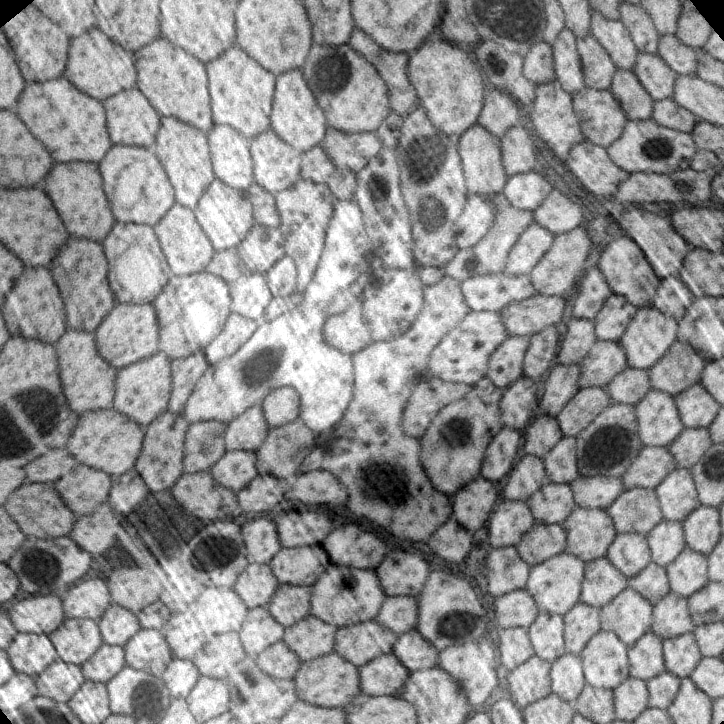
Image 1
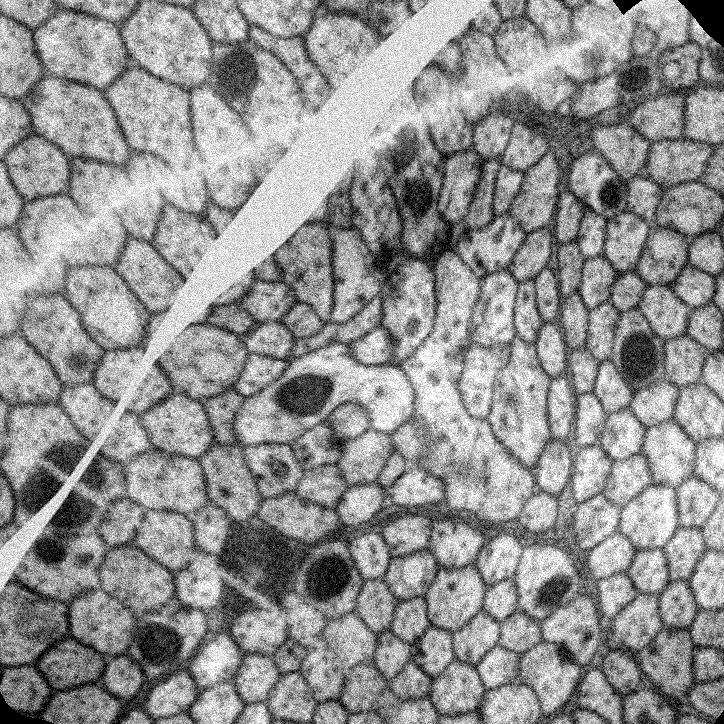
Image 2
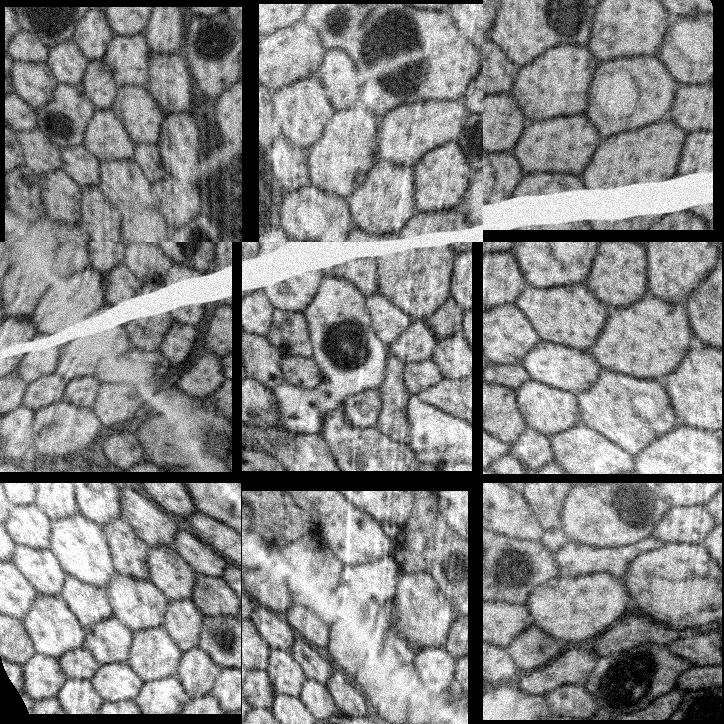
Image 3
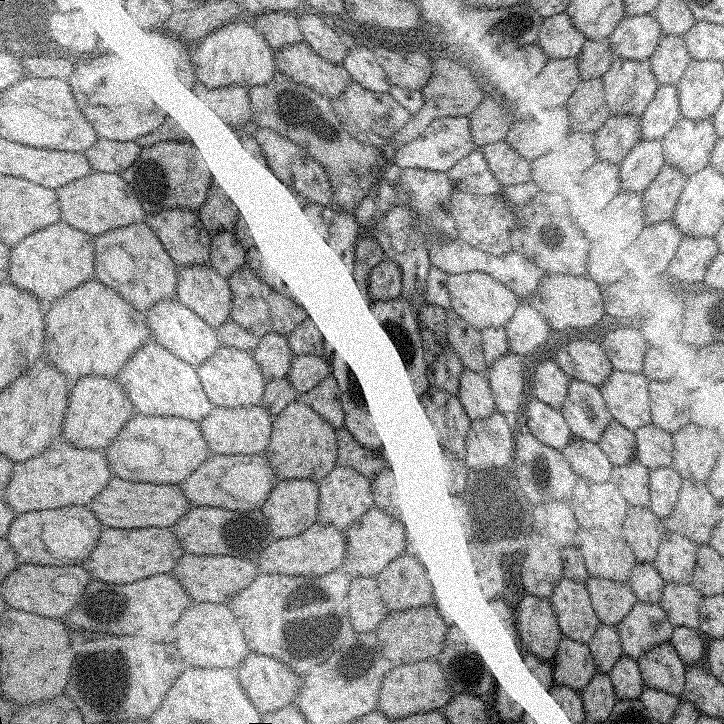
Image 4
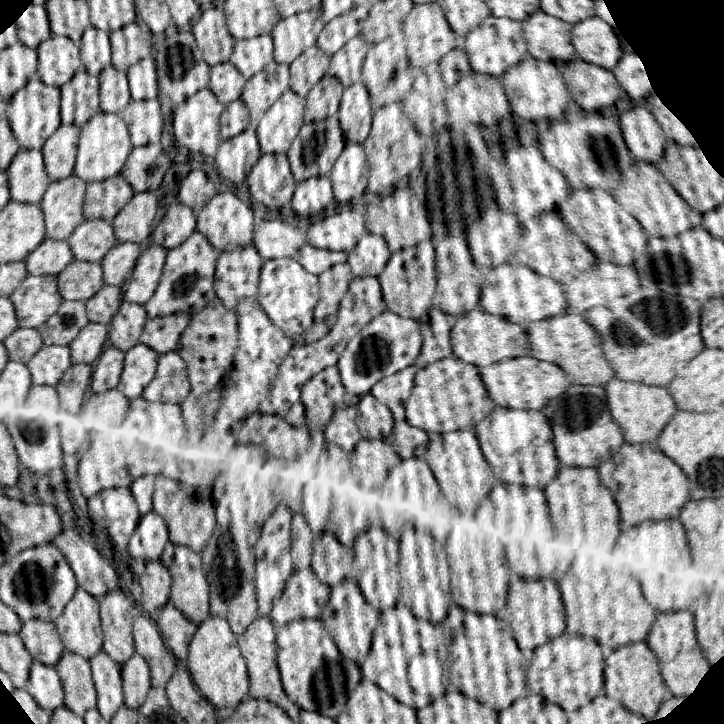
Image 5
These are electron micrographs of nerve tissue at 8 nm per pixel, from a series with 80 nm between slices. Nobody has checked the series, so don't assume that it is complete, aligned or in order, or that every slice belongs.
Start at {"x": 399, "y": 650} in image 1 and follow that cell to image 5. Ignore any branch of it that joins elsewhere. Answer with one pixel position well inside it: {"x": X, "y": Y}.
{"x": 225, "y": 83}

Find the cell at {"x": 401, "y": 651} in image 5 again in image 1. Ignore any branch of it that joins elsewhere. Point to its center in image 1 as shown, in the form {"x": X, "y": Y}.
{"x": 243, "y": 92}

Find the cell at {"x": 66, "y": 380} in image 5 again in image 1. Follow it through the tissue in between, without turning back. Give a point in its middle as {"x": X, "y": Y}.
{"x": 581, "y": 338}

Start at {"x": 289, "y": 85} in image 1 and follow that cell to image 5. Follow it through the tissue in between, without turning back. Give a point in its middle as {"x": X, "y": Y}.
{"x": 349, "y": 621}

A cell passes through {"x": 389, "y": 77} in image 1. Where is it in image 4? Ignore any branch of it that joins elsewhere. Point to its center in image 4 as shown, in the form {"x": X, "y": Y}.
{"x": 233, "y": 103}

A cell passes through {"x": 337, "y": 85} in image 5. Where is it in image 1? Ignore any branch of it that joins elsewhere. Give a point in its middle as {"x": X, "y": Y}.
{"x": 292, "y": 603}

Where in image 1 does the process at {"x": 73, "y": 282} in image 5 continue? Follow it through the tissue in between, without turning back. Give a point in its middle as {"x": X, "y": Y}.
{"x": 563, "y": 462}

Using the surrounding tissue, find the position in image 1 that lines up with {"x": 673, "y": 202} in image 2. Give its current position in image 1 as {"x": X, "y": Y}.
{"x": 705, "y": 317}

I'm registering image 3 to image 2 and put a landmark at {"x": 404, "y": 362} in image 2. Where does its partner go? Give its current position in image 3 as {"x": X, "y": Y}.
{"x": 329, "y": 437}

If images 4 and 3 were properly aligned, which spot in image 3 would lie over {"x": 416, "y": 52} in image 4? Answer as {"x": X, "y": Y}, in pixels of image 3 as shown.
{"x": 419, "y": 723}

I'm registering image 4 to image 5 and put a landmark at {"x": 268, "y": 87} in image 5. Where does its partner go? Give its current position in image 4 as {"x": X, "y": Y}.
{"x": 668, "y": 407}

